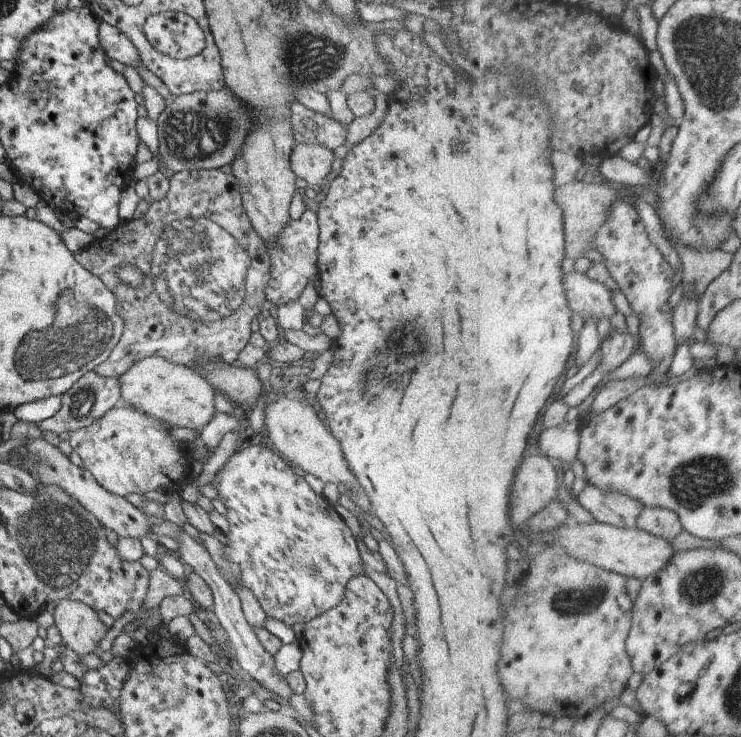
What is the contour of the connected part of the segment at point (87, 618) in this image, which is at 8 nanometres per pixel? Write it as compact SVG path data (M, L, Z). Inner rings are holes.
M71 599L58 601L52 617L62 638L61 642L80 657L94 653L99 640L108 630L90 606Z

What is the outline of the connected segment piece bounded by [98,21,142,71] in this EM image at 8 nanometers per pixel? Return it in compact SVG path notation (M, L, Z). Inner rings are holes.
M100 21L98 41L109 60L119 61L123 66L136 71L140 68L142 62L133 43L114 26Z

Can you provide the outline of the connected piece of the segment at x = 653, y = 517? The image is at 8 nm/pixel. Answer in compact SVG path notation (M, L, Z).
M644 507L637 527L668 541L684 530L680 516L674 510L663 507Z

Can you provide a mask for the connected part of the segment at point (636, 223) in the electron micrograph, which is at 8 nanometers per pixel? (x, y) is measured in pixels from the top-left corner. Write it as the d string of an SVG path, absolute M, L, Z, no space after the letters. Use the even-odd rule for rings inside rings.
M624 196L611 209L610 217L605 225L599 229L596 237L595 250L603 256L603 262L609 270L609 274L613 280L617 282L617 286L629 300L632 310L639 316L639 334L642 339L642 350L649 355L656 365L654 369L647 375L647 378L655 384L669 384L671 378L671 364L673 364L673 354L675 354L676 332L674 331L674 314L675 308L669 308L667 302L671 298L671 286L673 286L673 268L669 266L669 262L663 258L663 254L659 252L659 248L651 242L639 214L633 205Z

